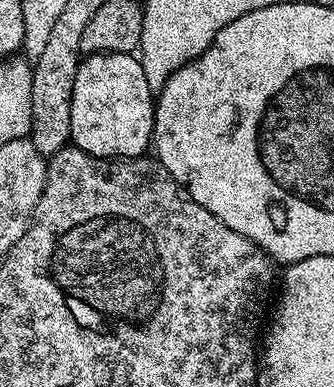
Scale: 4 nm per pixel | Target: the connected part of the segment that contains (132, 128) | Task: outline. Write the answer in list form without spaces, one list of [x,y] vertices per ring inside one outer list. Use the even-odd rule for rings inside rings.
[[[98,52],[83,56],[73,78],[70,143],[102,160],[133,160],[144,155],[153,144],[156,99],[138,55]]]

